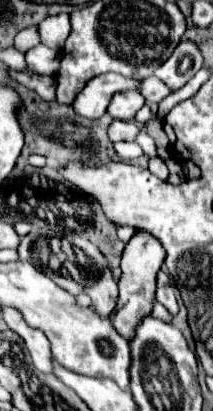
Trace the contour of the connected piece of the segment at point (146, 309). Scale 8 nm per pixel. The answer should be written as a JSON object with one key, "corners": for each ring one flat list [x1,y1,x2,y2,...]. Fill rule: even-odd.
{"corners":[[136,231,132,235,132,239,126,243,124,255,122,255,122,277,118,281,118,289,120,289,120,297,116,303,116,309,110,315,110,321,114,325,114,329,124,335,124,339,130,341,132,331,136,329,136,323,140,323,140,319,144,319,144,315,150,315,152,311,152,303,154,303,154,291,156,291,156,275,164,263,166,251,160,245,160,241,146,233,146,231]]}

